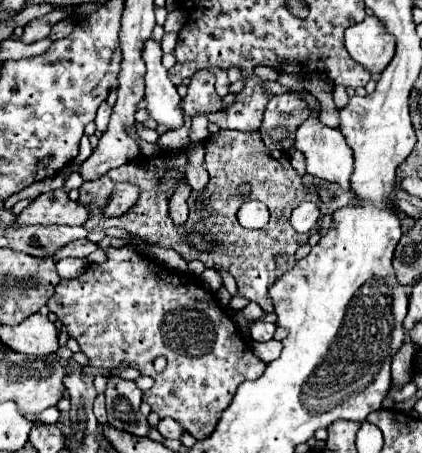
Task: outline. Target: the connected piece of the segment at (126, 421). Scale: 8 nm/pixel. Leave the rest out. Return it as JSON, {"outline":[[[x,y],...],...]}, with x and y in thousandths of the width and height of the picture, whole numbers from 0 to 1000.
{"outline":[[[284,830],[256,834],[251,905],[261,940],[322,962],[346,962],[351,927],[332,918],[332,892],[336,892],[336,861],[322,852],[318,839],[294,839]]]}

